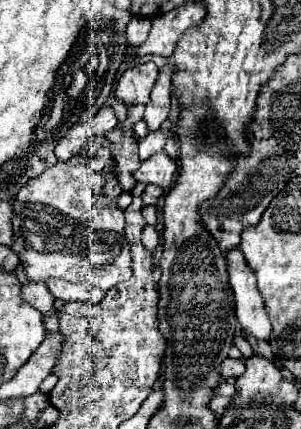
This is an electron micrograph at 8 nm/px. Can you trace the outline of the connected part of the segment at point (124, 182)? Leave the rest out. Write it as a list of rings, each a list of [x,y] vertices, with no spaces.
[[[122,125],[108,131],[106,139],[112,143],[110,153],[114,159],[114,175],[120,183],[122,191],[132,195],[132,191],[136,187],[136,179],[132,177],[132,171],[136,167],[140,167],[140,159],[138,159],[138,151],[136,151],[138,139],[132,129],[126,129]]]

